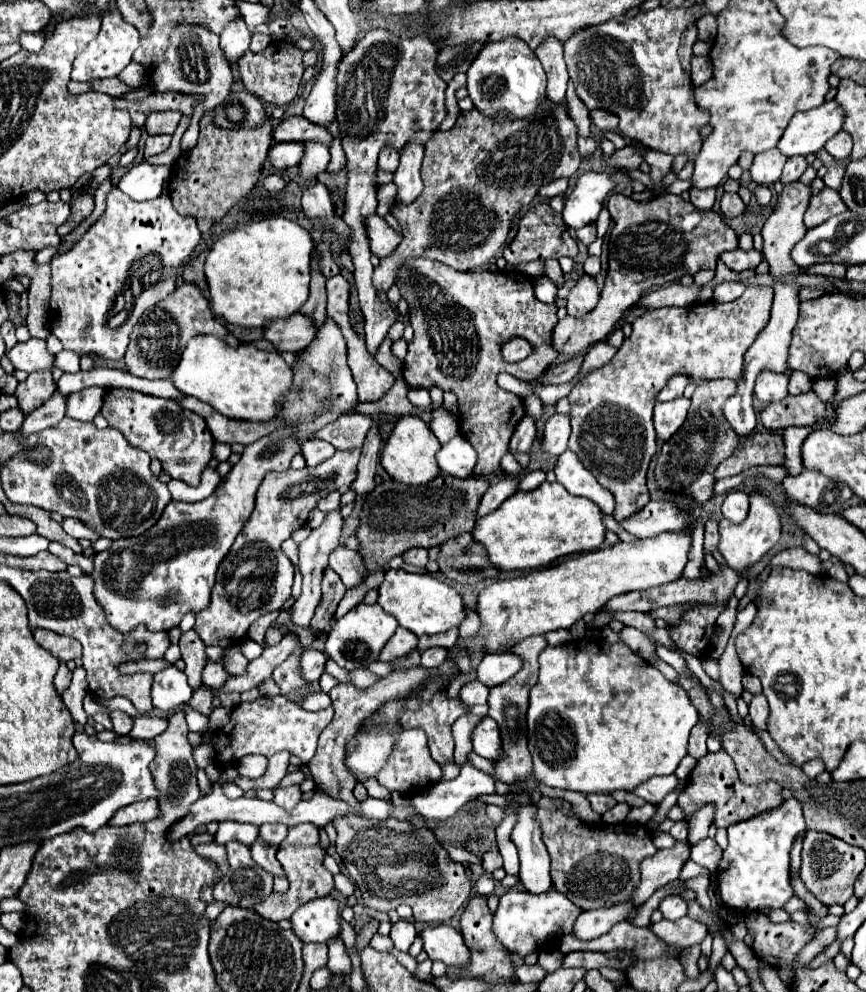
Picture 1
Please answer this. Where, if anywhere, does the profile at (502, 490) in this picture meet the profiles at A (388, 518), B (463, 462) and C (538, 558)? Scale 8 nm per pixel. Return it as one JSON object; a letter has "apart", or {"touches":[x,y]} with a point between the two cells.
{"A":{"touches":[481,499]},"B":"apart","C":{"touches":[499,505]}}

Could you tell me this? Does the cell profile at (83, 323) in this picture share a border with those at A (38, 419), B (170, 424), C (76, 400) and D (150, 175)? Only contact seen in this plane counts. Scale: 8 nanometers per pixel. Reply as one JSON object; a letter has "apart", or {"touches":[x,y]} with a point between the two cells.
{"A":"apart","B":"apart","C":"apart","D":{"touches":[134,199]}}

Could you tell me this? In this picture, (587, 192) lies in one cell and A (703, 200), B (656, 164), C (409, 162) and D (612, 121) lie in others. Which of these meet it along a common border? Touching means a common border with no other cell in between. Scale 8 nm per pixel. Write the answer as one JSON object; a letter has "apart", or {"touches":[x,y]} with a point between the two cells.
{"A":"apart","B":"apart","C":"apart","D":"apart"}

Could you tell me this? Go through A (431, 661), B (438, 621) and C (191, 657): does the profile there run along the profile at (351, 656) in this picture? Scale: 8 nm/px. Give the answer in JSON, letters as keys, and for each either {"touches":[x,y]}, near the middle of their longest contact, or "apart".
{"A":"apart","B":{"touches":[389,613]},"C":"apart"}

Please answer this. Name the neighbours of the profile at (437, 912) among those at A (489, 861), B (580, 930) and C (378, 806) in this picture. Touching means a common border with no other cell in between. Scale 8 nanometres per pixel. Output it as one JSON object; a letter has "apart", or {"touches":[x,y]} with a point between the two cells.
{"A":"apart","B":"apart","C":{"touches":[375,819]}}

